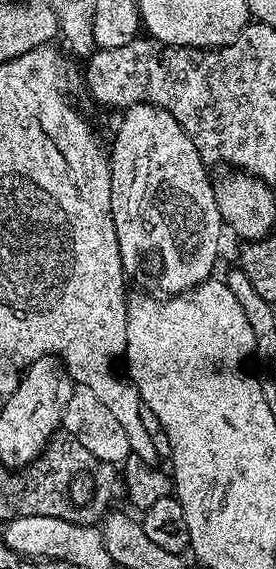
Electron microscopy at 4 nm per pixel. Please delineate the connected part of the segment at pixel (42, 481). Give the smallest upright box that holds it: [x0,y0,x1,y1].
[18,428,99,525]

